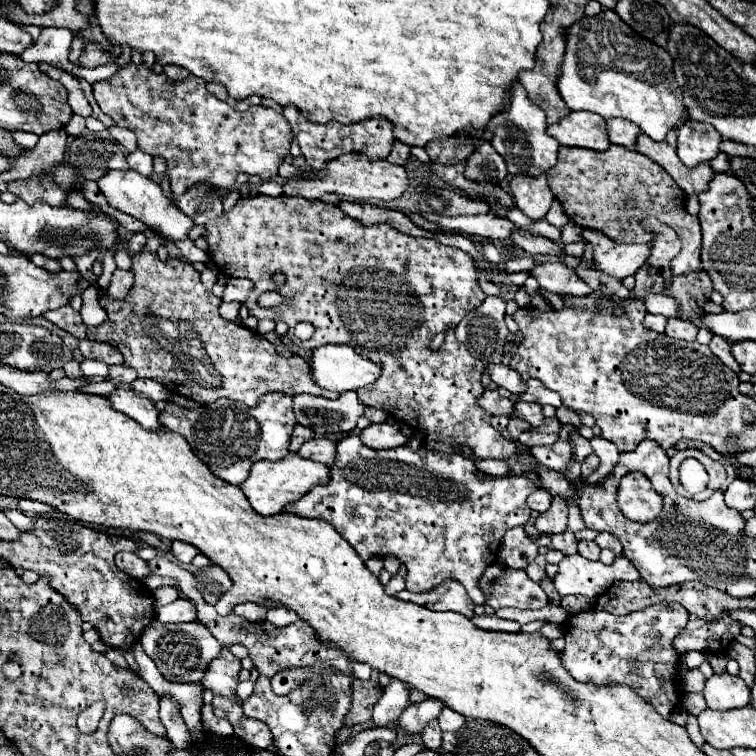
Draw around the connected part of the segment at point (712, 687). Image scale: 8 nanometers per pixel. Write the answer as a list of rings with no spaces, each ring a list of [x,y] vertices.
[[[728,673],[712,675],[702,691],[710,709],[738,709],[750,703],[750,689],[740,677]]]

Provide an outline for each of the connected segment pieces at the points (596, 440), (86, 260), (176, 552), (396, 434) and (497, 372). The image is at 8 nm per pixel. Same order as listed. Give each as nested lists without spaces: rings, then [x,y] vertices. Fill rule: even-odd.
[[[592,437],[590,443],[592,443],[592,447],[594,447],[594,453],[596,453],[598,459],[600,459],[600,467],[596,469],[598,477],[610,475],[612,469],[616,467],[619,461],[620,453],[618,453],[616,445],[610,443],[610,441],[606,441],[606,439],[602,439],[602,437]]]
[[[94,247],[94,249],[90,249],[88,253],[84,253],[84,255],[74,255],[72,259],[74,259],[74,263],[76,263],[76,267],[78,267],[78,271],[90,281],[90,283],[94,283],[94,273],[92,273],[92,263],[96,261],[100,257],[100,249],[98,247]]]
[[[172,541],[170,549],[172,549],[172,555],[174,555],[180,563],[186,563],[186,565],[192,563],[192,559],[198,555],[198,549],[192,547],[192,545],[188,545],[188,543],[184,543],[184,541]]]
[[[382,423],[382,425],[370,425],[360,431],[360,439],[364,445],[372,449],[392,449],[408,445],[408,437],[394,425]]]
[[[488,365],[488,371],[492,375],[492,381],[504,389],[508,389],[514,395],[520,395],[526,391],[526,383],[520,379],[520,375],[508,367],[508,365]]]

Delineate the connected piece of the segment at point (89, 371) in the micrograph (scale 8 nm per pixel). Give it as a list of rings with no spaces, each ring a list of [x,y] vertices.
[[[84,359],[80,363],[80,369],[84,375],[92,377],[92,375],[98,375],[98,377],[108,377],[108,365],[102,363],[102,361],[94,361],[94,359]]]

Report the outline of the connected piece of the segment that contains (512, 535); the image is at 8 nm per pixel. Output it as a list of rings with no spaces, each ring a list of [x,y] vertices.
[[[524,527],[506,531],[498,549],[498,559],[510,569],[526,569],[528,563],[538,555],[538,545],[526,537]]]

